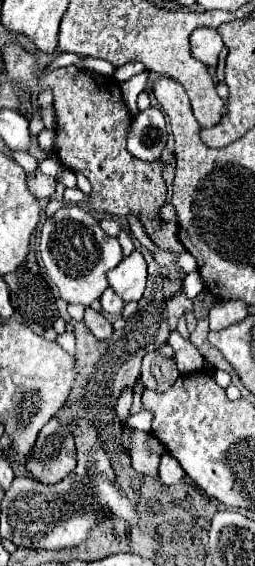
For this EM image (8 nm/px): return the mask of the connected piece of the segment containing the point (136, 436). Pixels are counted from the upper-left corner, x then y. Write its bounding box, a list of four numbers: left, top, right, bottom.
[130,431,160,477]

